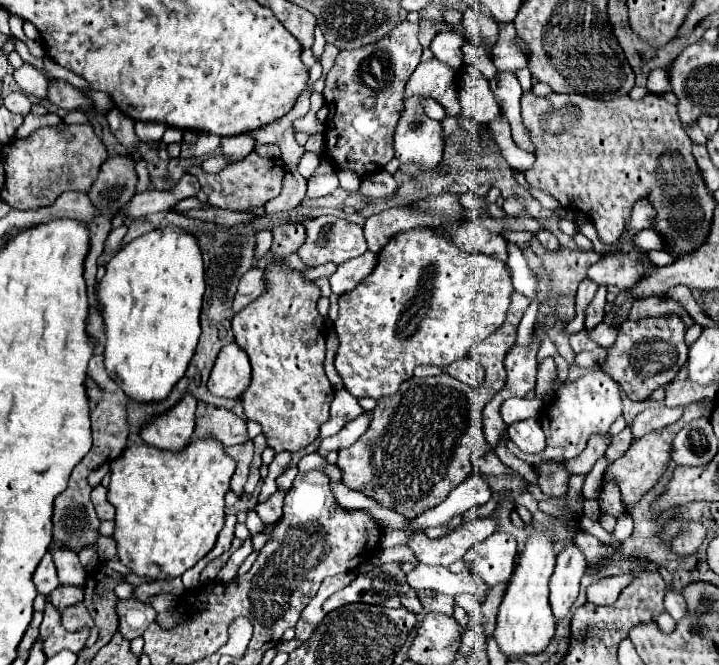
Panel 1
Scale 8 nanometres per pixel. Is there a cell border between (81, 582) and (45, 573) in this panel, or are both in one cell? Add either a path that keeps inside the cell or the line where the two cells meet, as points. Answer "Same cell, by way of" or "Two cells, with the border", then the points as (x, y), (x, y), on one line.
Two cells, with the border (49, 551), (51, 552), (51, 555), (53, 556), (53, 561), (55, 562), (55, 567), (57, 568), (57, 575), (60, 584)

